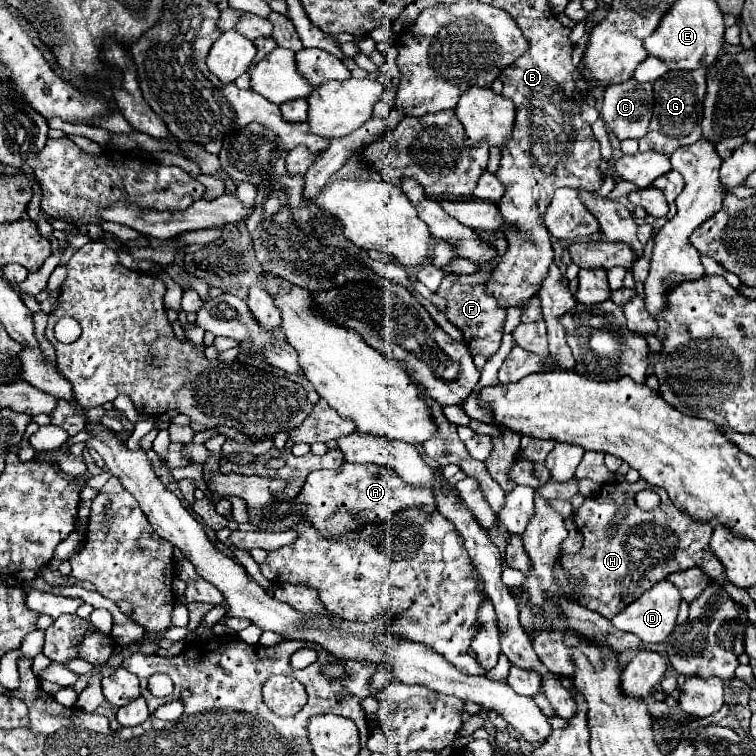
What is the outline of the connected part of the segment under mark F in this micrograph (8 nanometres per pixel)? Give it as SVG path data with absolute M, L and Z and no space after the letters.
M479 265L479 269L471 275L461 275L455 271L445 271L445 277L435 291L439 297L447 301L445 309L437 309L447 317L449 323L453 323L461 333L463 333L463 343L469 347L471 355L483 355L491 357L497 353L501 347L501 337L503 337L503 323L507 317L507 309L501 309L497 305L497 297L489 297L485 293L485 285L489 281L489 273L493 273L493 265Z

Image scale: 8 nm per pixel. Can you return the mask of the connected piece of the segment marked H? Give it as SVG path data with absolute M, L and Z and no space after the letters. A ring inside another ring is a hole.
M639 479L637 483L609 483L605 487L601 487L599 491L599 517L597 519L587 519L589 517L589 509L585 509L585 519L579 519L579 511L575 513L575 525L579 527L579 531L583 533L585 537L585 543L581 547L579 553L575 555L563 555L561 557L561 563L563 567L573 573L575 579L581 579L583 581L583 595L579 597L579 603L601 613L603 617L607 619L613 619L619 611L623 611L631 601L635 601L637 597L641 597L645 591L649 591L653 585L657 585L659 581L663 581L669 573L675 573L675 571L685 571L685 569L691 569L691 567L701 567L705 569L705 573L709 573L711 579L717 579L721 583L721 579L725 577L723 573L723 565L721 561L713 555L711 547L709 547L709 539L711 539L711 533L713 533L713 527L711 525L701 525L699 521L693 521L687 513L679 513L679 509L669 501L667 493L663 493L663 489L659 487L651 487L655 493L659 493L661 497L661 505L651 509L651 511L643 511L637 507L635 503L635 495L641 491L641 489L649 489L647 481L645 479ZM603 503L609 507L609 517L615 513L615 507L621 505L621 503L627 503L631 509L627 521L621 525L621 529L617 531L617 535L607 541L603 537L603 529L609 525L611 519L601 519L601 507Z

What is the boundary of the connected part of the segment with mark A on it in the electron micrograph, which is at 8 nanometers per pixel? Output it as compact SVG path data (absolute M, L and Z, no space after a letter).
M343 463L339 469L333 471L313 471L309 473L299 497L299 503L307 507L307 523L317 527L325 537L339 537L349 529L361 527L373 521L387 521L391 515L403 507L417 507L425 505L425 511L435 509L435 497L429 489L411 487L393 469L385 469L381 465L357 465L357 463Z

